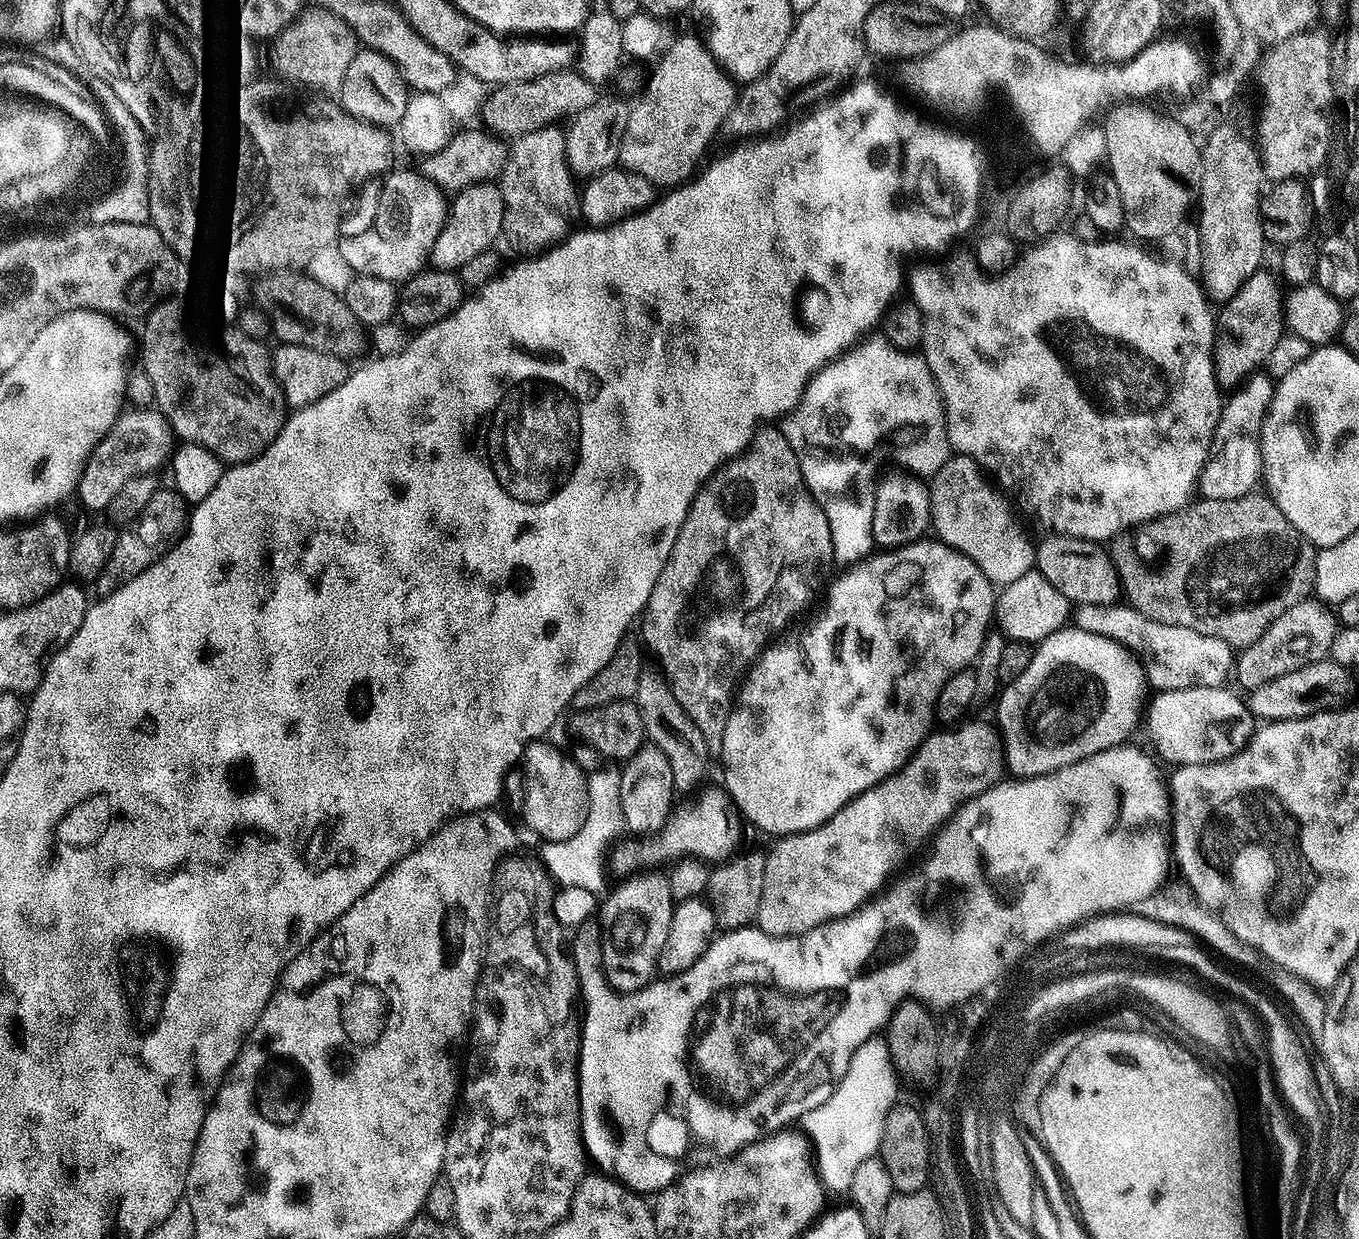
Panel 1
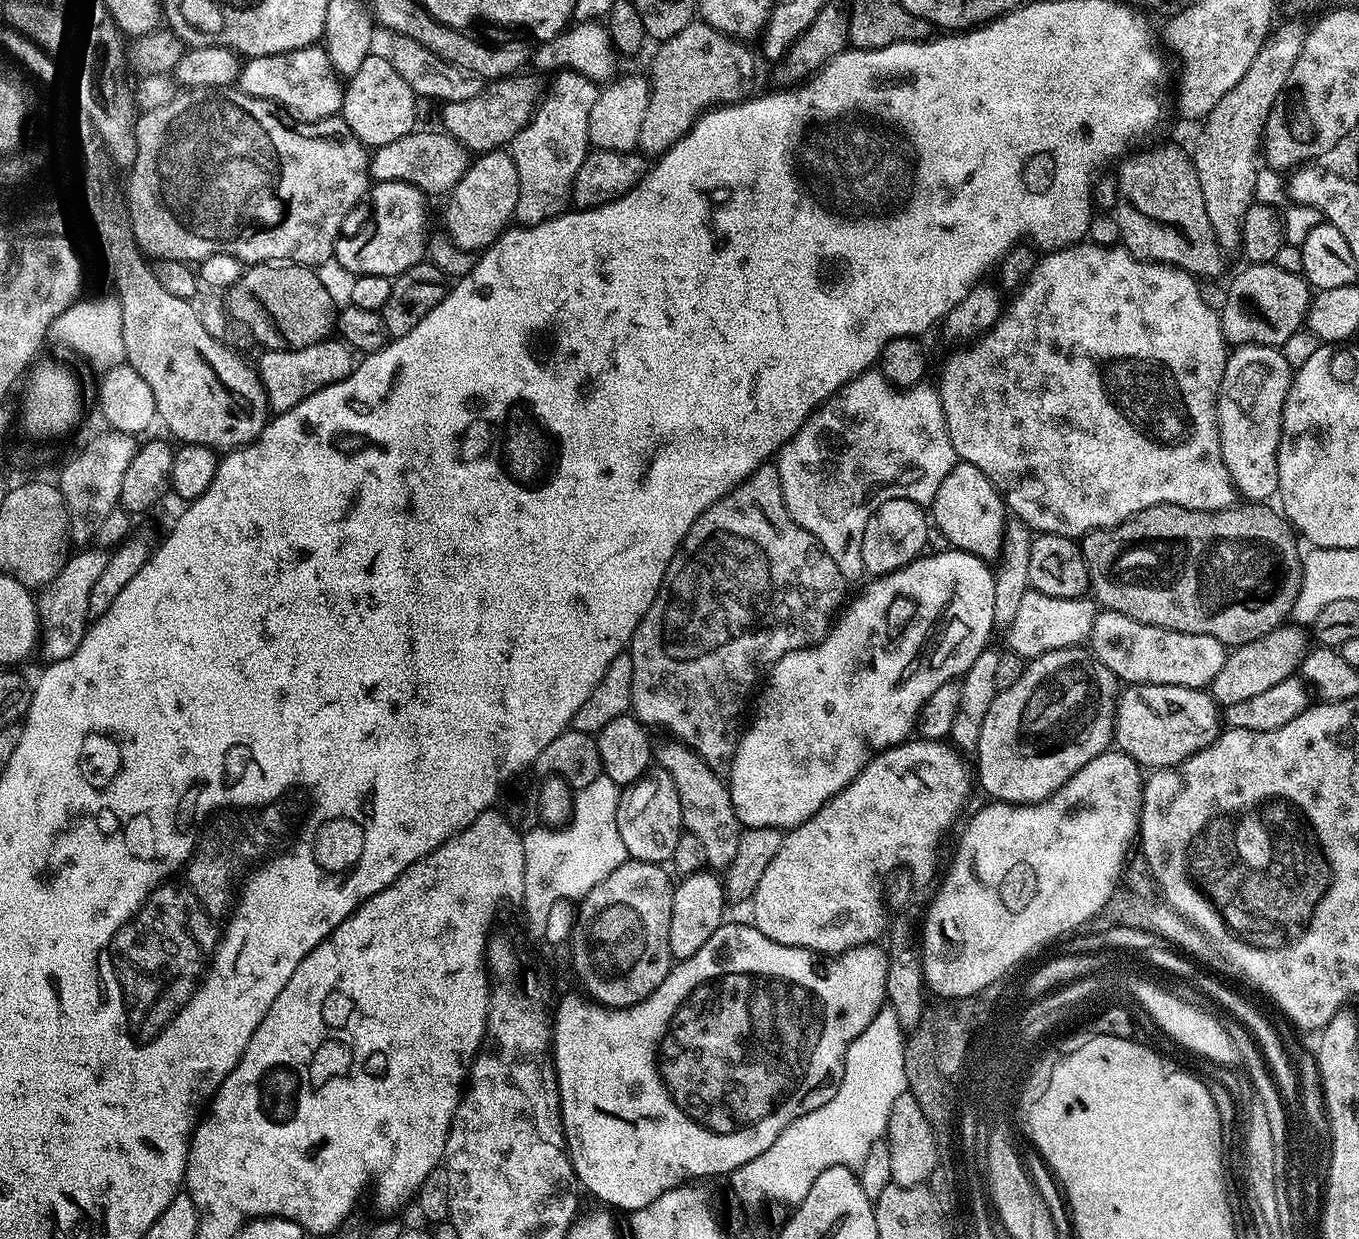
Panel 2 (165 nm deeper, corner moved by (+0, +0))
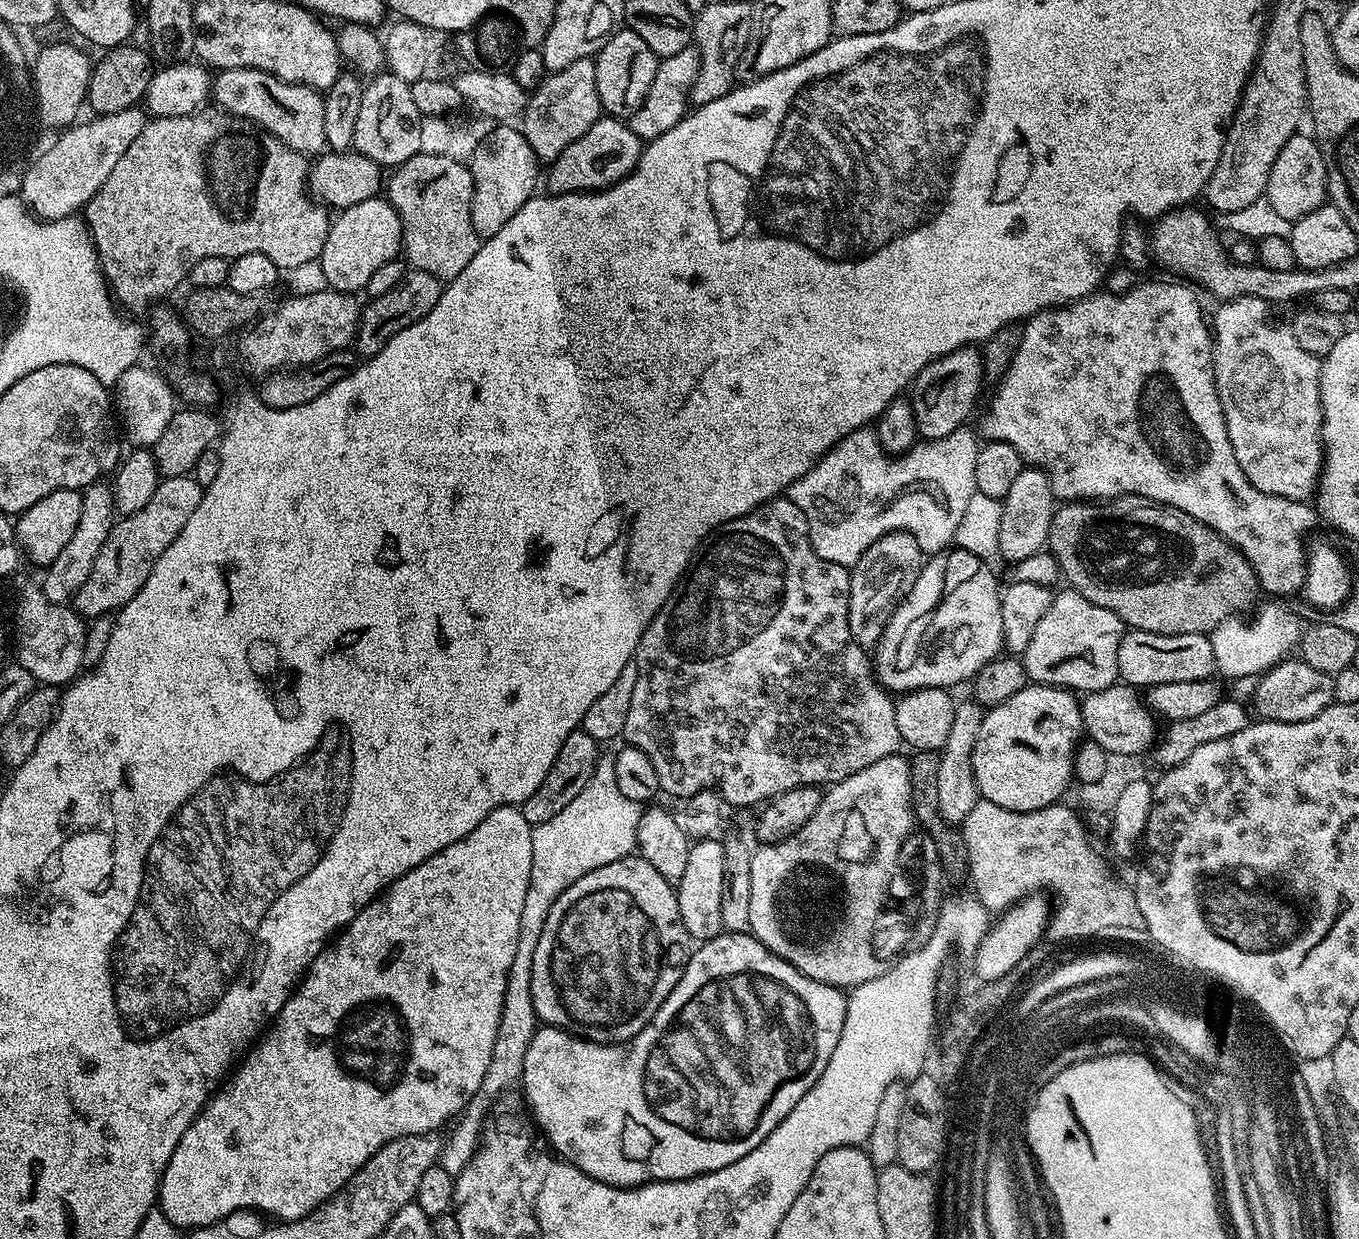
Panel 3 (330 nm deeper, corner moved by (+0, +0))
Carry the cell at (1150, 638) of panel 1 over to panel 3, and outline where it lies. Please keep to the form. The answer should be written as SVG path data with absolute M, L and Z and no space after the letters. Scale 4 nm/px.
M1125 631L1118 646L1119 679L1125 685L1147 690L1166 682L1194 682L1209 679L1217 671L1209 637L1202 632L1158 634Z

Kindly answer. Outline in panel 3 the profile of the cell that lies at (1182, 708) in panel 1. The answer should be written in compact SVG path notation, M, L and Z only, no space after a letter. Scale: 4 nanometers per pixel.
M1115 684L1106 690L1087 693L1081 699L1080 713L1085 735L1096 741L1108 754L1145 755L1157 739L1157 721L1137 695L1139 693L1133 687Z

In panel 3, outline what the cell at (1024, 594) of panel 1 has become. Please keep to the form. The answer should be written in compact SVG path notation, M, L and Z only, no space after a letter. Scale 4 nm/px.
M1075 590L1057 591L1050 602L1050 610L1038 618L1038 626L1034 626L1034 634L1030 638L1030 646L1022 653L1024 669L1029 681L1038 684L1055 684L1057 688L1067 688L1077 694L1087 694L1106 690L1117 683L1118 646L1122 642L1126 625L1120 621L1118 614L1106 610L1102 606L1094 606L1090 598Z

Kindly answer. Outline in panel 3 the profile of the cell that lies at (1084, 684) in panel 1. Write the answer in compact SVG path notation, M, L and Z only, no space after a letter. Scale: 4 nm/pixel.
M1032 682L1027 688L1018 690L1014 698L1006 698L997 708L987 709L973 750L973 772L979 795L1006 810L1018 812L1036 811L1057 803L1072 776L1074 780L1076 749L1084 732L1080 706L1077 693L1067 688Z

